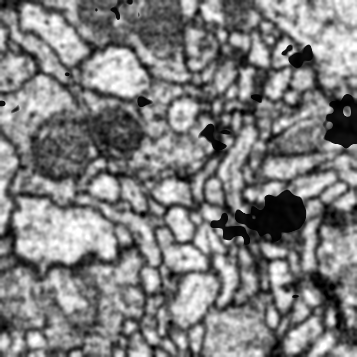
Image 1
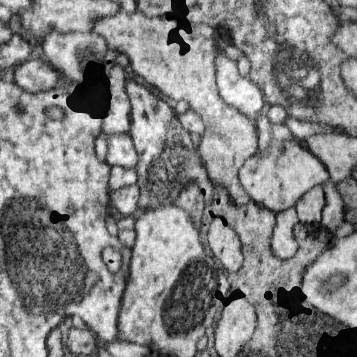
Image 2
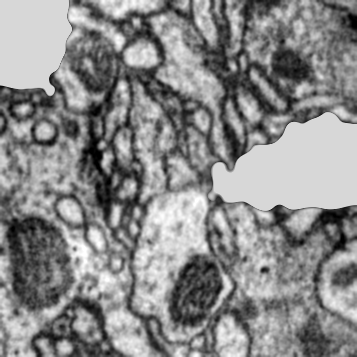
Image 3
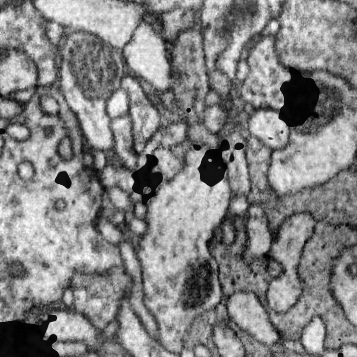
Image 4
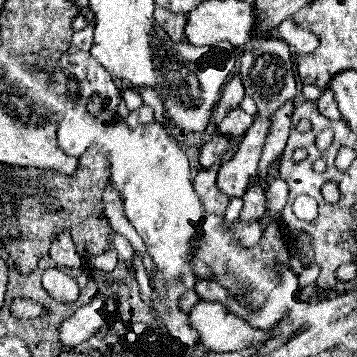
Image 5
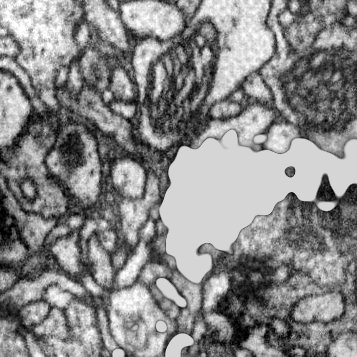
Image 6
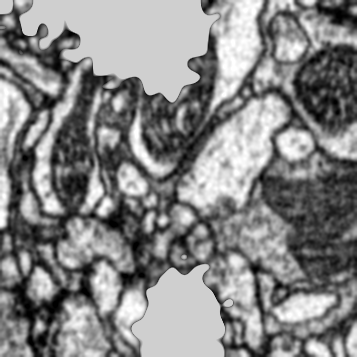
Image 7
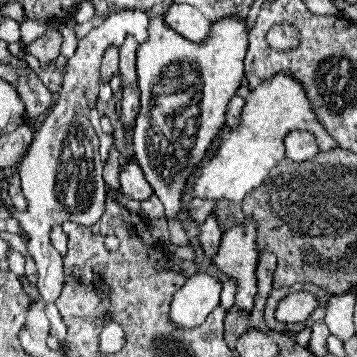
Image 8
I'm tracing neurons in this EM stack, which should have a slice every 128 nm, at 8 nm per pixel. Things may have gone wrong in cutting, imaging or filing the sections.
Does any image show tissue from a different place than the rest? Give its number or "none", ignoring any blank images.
1

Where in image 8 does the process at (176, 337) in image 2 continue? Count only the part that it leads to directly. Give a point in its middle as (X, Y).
(246, 155)

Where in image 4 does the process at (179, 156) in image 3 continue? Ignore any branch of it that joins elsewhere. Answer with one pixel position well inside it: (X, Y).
(171, 165)

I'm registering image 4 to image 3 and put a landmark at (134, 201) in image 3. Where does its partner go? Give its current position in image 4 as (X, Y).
(134, 201)

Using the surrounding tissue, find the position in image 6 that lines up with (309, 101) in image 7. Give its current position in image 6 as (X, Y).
(309, 101)

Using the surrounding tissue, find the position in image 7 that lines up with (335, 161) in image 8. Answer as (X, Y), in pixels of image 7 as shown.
(335, 161)

